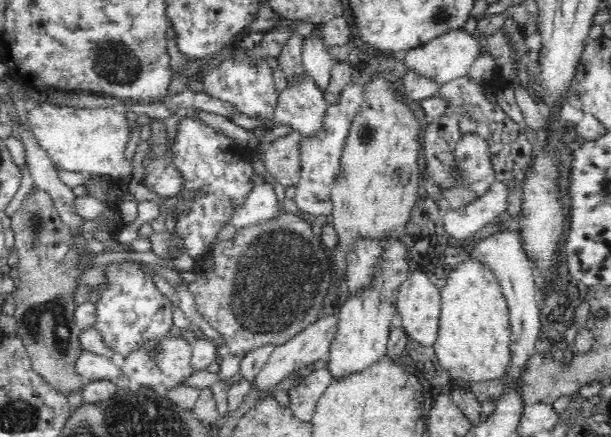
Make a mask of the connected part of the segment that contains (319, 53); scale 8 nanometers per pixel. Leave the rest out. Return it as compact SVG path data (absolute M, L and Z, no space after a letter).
M311 34L305 37L302 46L302 65L305 71L319 84L319 88L328 88L335 61L331 58L327 45L319 36Z

